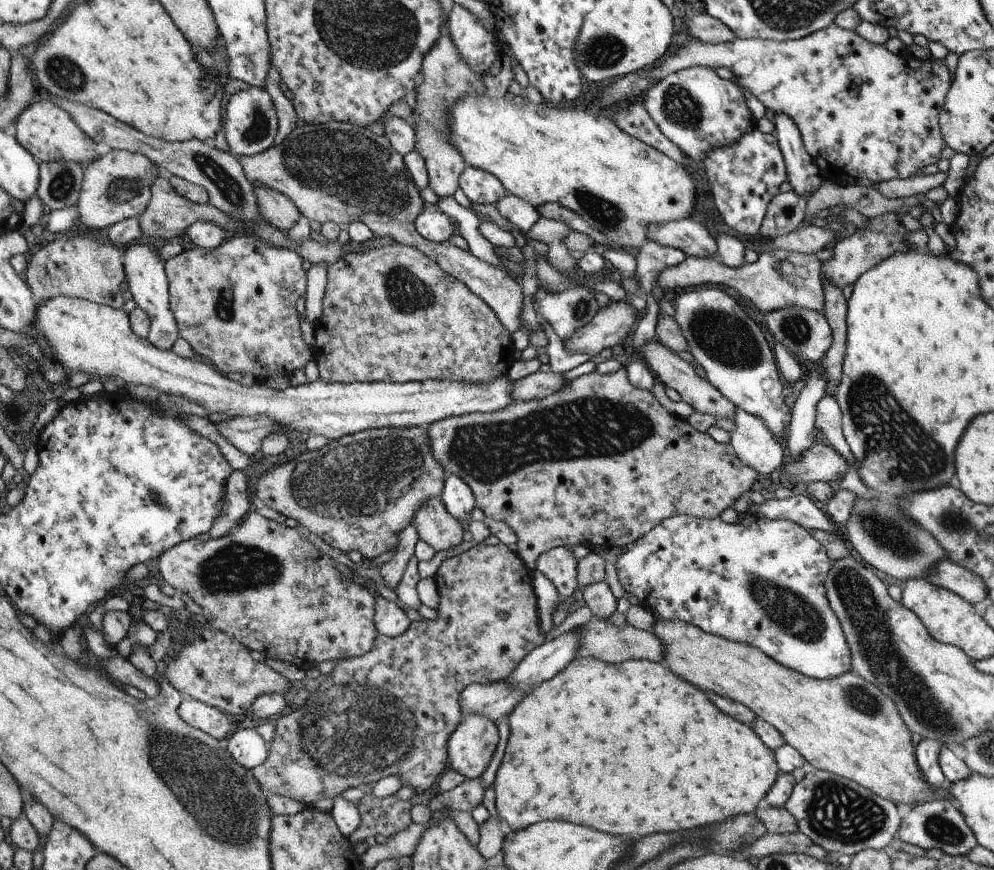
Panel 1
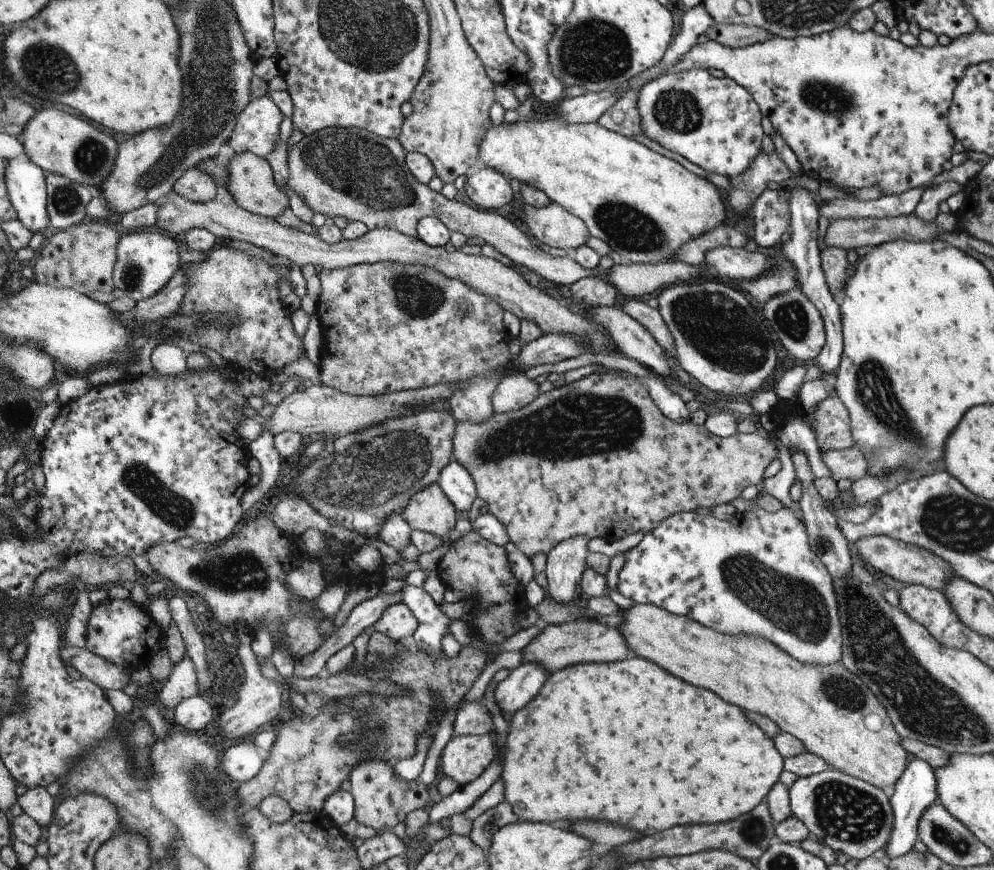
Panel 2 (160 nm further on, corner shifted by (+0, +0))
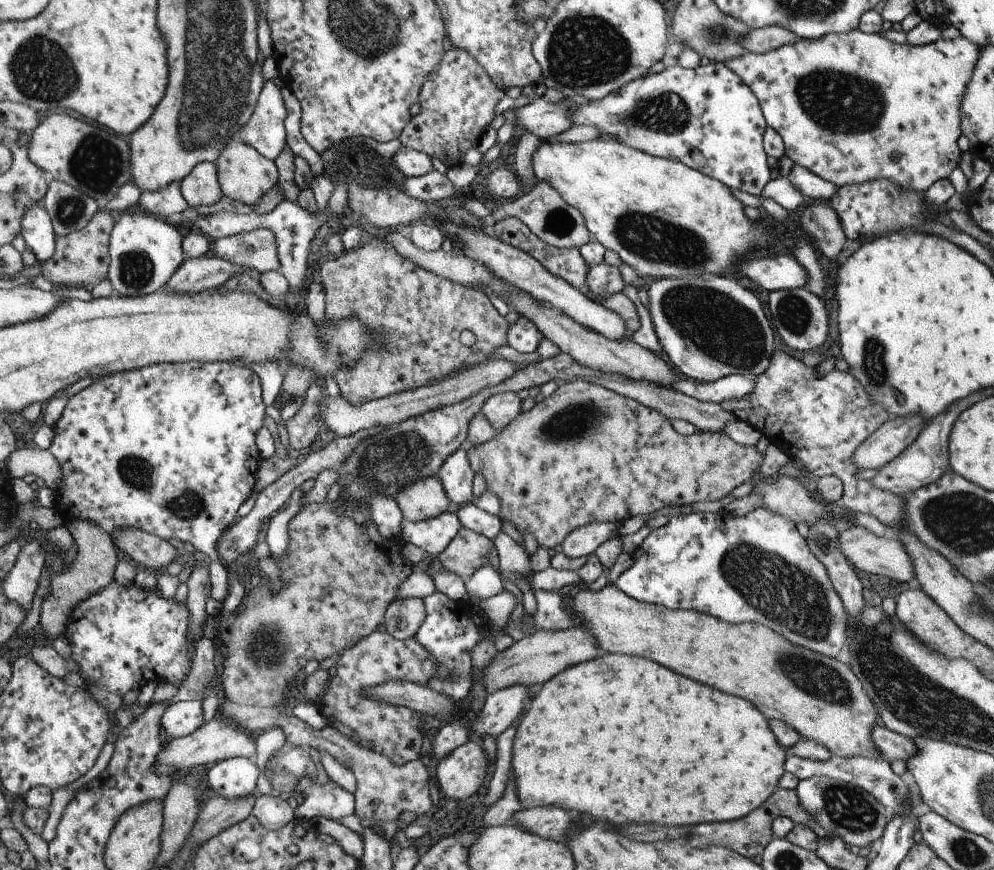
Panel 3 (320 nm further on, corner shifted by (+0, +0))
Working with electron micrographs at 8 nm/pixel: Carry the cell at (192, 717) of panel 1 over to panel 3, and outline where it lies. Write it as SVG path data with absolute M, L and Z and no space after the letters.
M200 700L172 704L160 720L161 728L173 739L194 733L205 722L203 706Z

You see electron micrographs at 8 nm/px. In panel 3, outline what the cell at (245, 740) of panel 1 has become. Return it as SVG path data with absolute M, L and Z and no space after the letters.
M237 756L214 764L205 784L210 784L220 797L235 801L256 793L258 774L253 759Z

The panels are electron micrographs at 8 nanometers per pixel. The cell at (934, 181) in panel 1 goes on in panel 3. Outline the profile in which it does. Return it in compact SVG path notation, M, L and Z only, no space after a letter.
M798 164L792 166L790 175L787 177L794 188L798 188L804 198L811 200L824 201L832 200L836 194L838 194L838 188L836 184L823 180L820 176L813 174L810 170L806 170Z

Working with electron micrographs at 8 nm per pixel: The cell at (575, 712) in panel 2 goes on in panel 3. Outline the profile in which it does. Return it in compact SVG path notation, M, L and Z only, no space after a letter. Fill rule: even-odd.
M604 652L594 660L572 666L556 674L551 681L544 682L541 690L530 700L520 722L517 723L511 770L514 770L516 784L520 784L518 796L522 800L522 806L524 809L534 808L534 806L558 806L566 810L574 808L578 812L586 812L586 814L592 814L594 818L604 818L614 824L652 822L662 826L694 826L702 822L726 822L742 818L758 809L772 796L780 776L784 774L784 760L786 760L785 748L775 737L769 719L754 706L755 703L752 704L748 700L724 694L716 688L704 686L700 682L692 682L690 678L684 678L680 674L674 674L672 670L668 670L668 667L652 659ZM718 738L722 740L720 748L716 744Z

